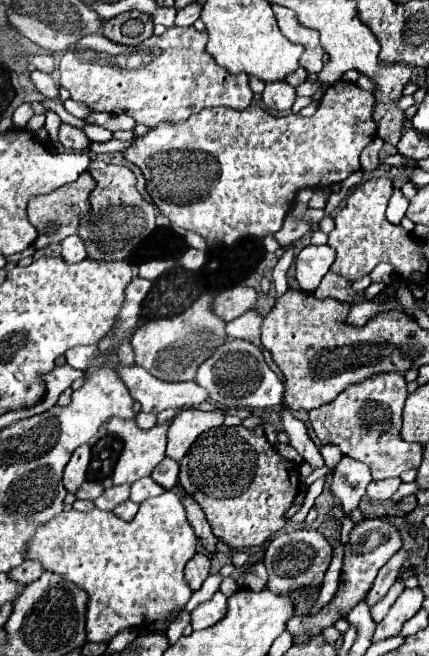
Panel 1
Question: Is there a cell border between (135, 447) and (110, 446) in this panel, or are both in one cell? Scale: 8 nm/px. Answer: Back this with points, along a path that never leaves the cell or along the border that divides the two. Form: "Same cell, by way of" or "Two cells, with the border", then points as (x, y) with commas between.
Two cells, with the border (108, 434), (114, 437), (118, 436), (123, 441), (123, 444), (125, 444), (125, 448), (121, 452), (111, 477)

